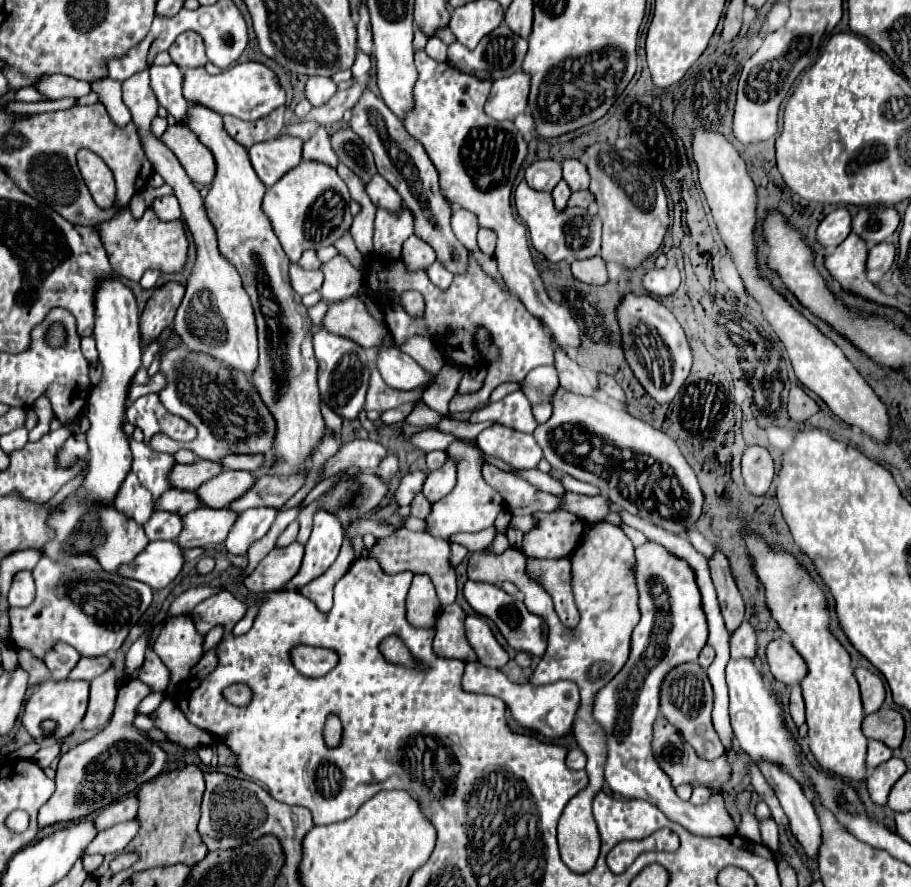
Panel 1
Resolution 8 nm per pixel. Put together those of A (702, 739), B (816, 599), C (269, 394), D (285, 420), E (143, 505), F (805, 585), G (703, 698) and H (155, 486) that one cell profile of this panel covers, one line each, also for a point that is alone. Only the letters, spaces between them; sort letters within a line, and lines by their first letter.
A G
B F
C D
E
H

